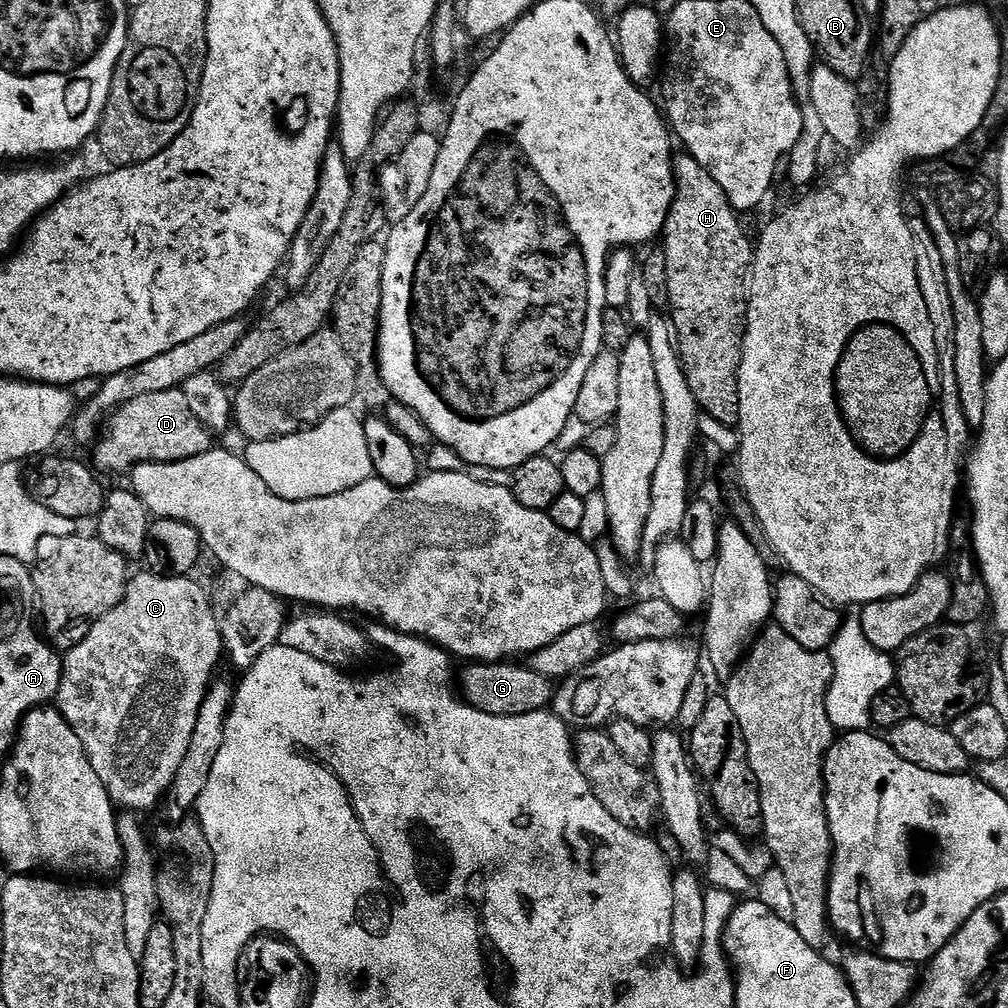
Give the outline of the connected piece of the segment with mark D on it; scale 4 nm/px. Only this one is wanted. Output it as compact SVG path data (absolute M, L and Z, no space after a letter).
M178 388L162 390L158 394L142 394L142 398L126 402L107 417L102 435L91 449L91 463L101 473L128 474L139 464L169 464L206 454L213 451L212 440L213 433L202 421L194 418L194 410L190 410L184 391Z

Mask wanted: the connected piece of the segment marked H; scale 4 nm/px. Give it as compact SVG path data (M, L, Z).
M687 154L677 155L672 162L672 173L676 179L676 193L664 223L662 247L666 254L667 277L669 279L668 308L670 313L672 312L670 323L674 329L674 339L680 353L680 365L684 367L684 373L690 386L690 394L694 394L696 405L700 408L701 413L710 418L715 418L717 422L722 422L722 426L736 428L740 423L740 391L738 390L740 359L744 353L744 330L748 327L748 304L744 301L744 272L748 272L748 244L744 244L744 236L740 236L740 228L736 228L738 223L736 209L726 198L722 186L718 186L718 182L714 182L714 178L710 178L710 170L706 170L706 166L702 166L702 162L698 162L694 157Z

